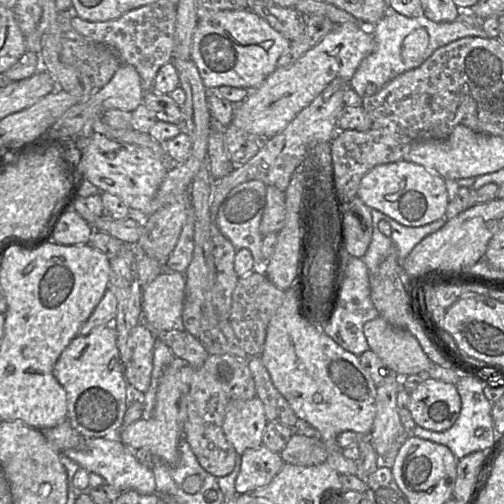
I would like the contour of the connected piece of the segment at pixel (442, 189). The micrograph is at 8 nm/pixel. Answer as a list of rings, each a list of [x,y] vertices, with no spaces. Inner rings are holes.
[[[400,160],[371,169],[361,180],[357,192],[363,203],[379,210],[398,223],[420,227],[444,217],[449,204],[445,179],[422,165]]]

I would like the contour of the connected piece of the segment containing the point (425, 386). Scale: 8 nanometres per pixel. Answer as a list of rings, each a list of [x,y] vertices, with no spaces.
[[[427,377],[410,393],[409,410],[417,426],[443,432],[458,419],[461,398],[455,384]]]

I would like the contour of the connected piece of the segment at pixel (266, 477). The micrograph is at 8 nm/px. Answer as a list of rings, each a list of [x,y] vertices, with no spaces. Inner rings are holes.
[[[264,445],[246,450],[240,458],[240,472],[235,483],[238,495],[251,494],[267,486],[285,464],[280,453]]]

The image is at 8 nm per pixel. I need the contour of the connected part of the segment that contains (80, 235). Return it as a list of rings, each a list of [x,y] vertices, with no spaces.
[[[72,209],[60,218],[52,240],[60,245],[90,244],[94,231],[93,227]]]

